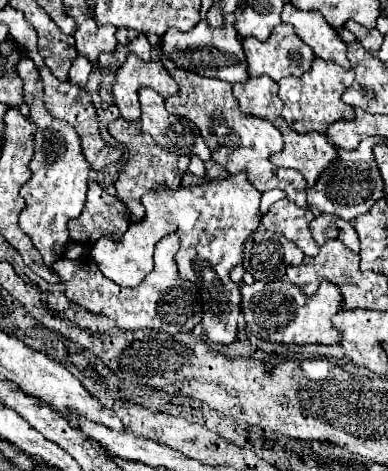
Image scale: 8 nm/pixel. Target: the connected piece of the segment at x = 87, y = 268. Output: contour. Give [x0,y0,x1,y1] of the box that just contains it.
[52,234,202,334]

